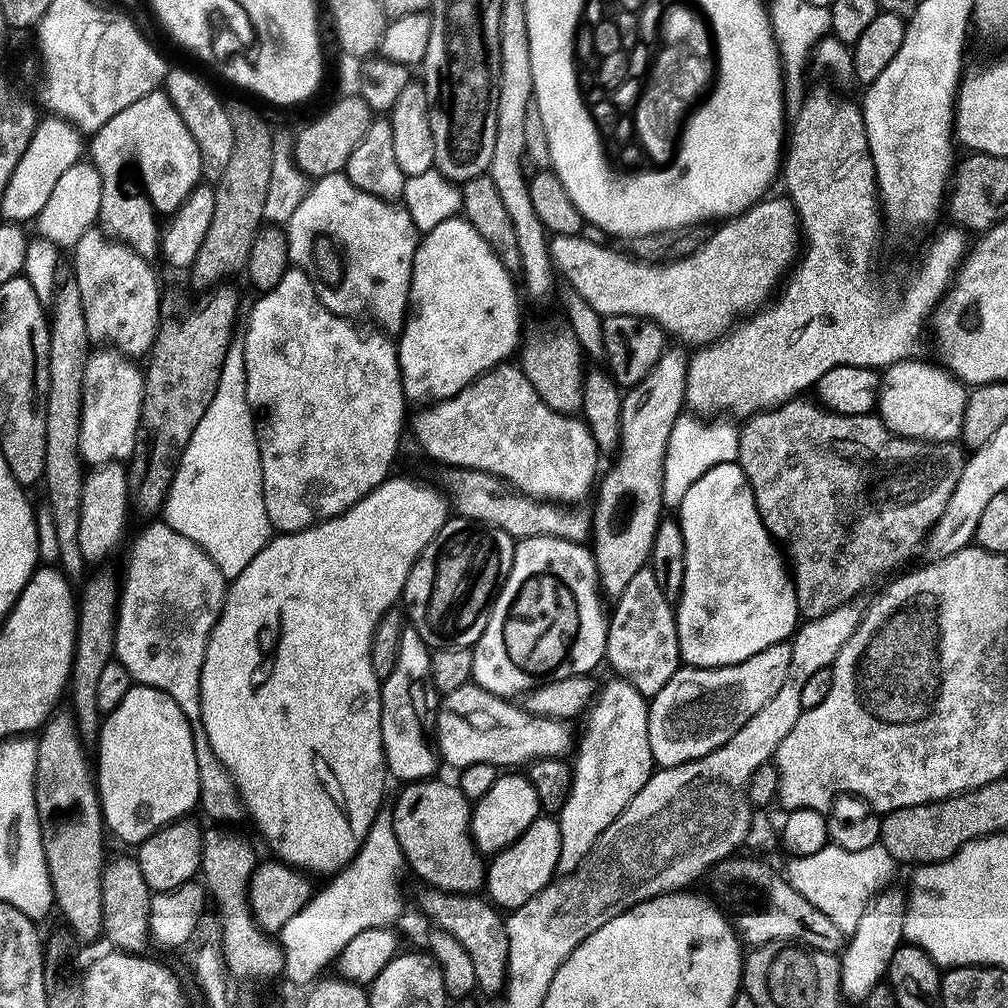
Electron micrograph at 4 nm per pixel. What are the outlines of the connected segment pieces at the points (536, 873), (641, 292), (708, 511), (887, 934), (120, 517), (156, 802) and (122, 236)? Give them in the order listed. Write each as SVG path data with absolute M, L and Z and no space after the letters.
M548 814L539 815L513 844L501 849L487 861L487 899L500 910L522 907L553 881L557 875L558 853L561 851L562 834L559 819Z
M765 198L739 216L725 219L717 228L720 229L708 241L705 239L696 253L673 259L673 264L643 264L620 252L611 252L611 247L586 242L579 235L571 237L572 252L555 253L554 264L559 275L565 276L566 284L576 290L601 317L643 316L645 320L653 320L669 337L677 336L681 345L707 346L728 335L741 318L769 303L770 297L797 263L802 248L800 219L796 217L792 201L787 198Z
M739 463L719 464L710 470L706 470L706 474L702 474L702 478L698 478L698 482L694 482L694 486L690 486L690 490L686 490L686 498L682 498L678 509L678 523L684 532L685 540L685 578L682 582L681 596L674 604L681 661L694 668L725 668L731 664L742 662L770 646L785 643L798 628L796 590L789 569L786 567L785 557L762 522L752 487Z
M888 886L872 897L839 957L840 990L847 999L849 996L858 1002L866 1000L876 984L887 977L890 958L894 958L904 940L904 912L908 909L908 901L905 893L894 887Z
M120 462L95 465L84 477L78 522L78 542L89 565L94 566L99 560L106 559L108 551L123 538L128 516L130 517L130 501L125 465Z
M136 684L118 702L113 712L103 717L98 745L100 753L94 756L94 779L100 797L100 813L104 816L104 827L120 840L138 846L150 838L159 828L187 817L199 801L198 759L195 758L193 725L188 722L174 698L157 688Z
M157 90L130 102L126 110L118 110L106 126L95 132L90 140L90 161L101 176L101 208L98 224L107 235L133 248L138 255L152 258L162 248L162 224L156 221L156 212L175 213L184 205L184 199L191 194L202 180L200 148L194 142L186 122L170 102L167 92Z

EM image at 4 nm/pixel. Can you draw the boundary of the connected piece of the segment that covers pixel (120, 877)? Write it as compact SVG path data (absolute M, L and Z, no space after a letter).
M118 856L112 857L105 863L102 880L102 902L103 902L103 930L102 934L105 941L108 940L111 947L126 953L138 954L150 942L149 933L149 912L150 902L152 901L152 891L146 886L145 878L142 876L140 864L135 857Z

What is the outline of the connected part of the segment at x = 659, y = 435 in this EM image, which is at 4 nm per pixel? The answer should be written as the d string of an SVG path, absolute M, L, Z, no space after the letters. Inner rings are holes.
M680 346L665 349L650 374L627 389L621 397L620 403L620 444L615 455L616 462L612 468L599 479L596 488L596 504L592 509L592 531L590 542L595 558L596 572L600 578L601 593L610 600L620 598L626 590L630 579L642 567L649 563L651 550L657 528L662 521L664 499L662 498L662 482L665 472L665 454L670 432L674 422L683 413L686 398L686 374L688 373L689 353Z

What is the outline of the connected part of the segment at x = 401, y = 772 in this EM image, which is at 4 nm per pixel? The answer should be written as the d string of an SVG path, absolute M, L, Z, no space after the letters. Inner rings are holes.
M411 626L402 630L402 642L398 642L398 662L394 662L394 670L390 678L380 685L380 729L382 730L382 746L384 747L384 763L387 771L392 772L400 782L427 780L437 775L436 767L441 767L442 760L434 743L434 725L438 707L438 693L432 684L430 662L432 652L428 644Z

